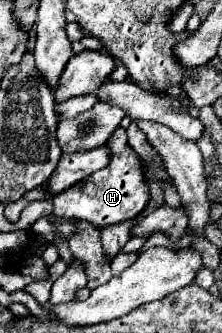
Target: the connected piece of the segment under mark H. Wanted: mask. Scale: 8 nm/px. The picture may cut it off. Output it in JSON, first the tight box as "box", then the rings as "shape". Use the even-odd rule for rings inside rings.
{"box":[51,127,149,227],"shape":[[[117,127],[109,135],[109,141],[105,145],[109,145],[109,153],[113,153],[113,157],[109,157],[109,165],[105,169],[99,169],[97,173],[93,173],[93,177],[87,177],[85,181],[71,185],[63,193],[53,195],[51,203],[53,203],[55,217],[83,219],[97,227],[103,227],[103,225],[113,225],[113,223],[119,223],[125,219],[133,219],[147,207],[149,189],[145,185],[139,155],[127,145],[125,129]]]}

